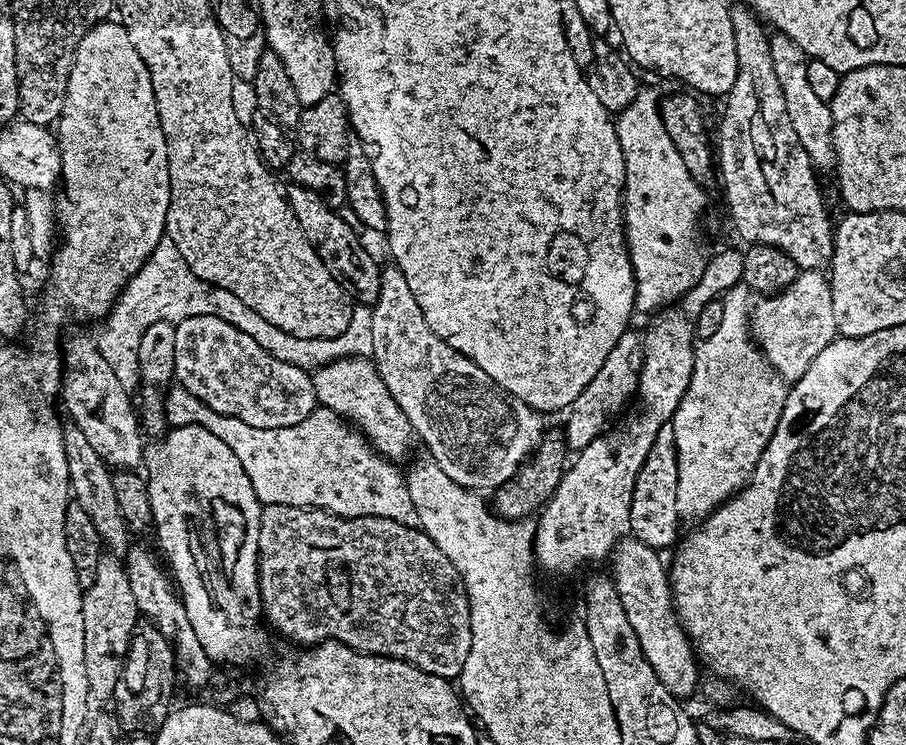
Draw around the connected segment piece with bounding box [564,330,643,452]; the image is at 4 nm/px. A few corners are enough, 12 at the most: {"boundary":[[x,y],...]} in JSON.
{"boundary":[[624,332],[569,408],[571,451],[639,389],[641,335]]}

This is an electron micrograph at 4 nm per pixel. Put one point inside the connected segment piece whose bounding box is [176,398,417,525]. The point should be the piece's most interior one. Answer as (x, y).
(324, 462)

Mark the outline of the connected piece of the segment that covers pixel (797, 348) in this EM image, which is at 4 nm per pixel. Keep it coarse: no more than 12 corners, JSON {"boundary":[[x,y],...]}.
{"boundary":[[801,271],[751,305],[752,339],[785,382],[838,336],[829,277]]}

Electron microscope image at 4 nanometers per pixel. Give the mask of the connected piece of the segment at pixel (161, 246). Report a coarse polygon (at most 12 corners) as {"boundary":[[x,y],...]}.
{"boundary":[[162,237],[94,339],[133,391],[146,326],[222,318],[307,372],[371,359],[371,305],[332,339],[294,338],[195,276]]}

